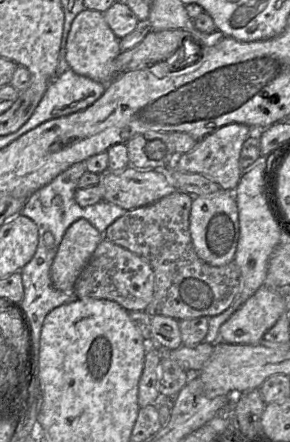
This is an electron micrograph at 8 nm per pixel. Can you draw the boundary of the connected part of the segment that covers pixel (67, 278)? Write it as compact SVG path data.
M79 219L66 230L54 257L50 276L53 286L63 292L74 292L75 283L103 239L86 219Z

